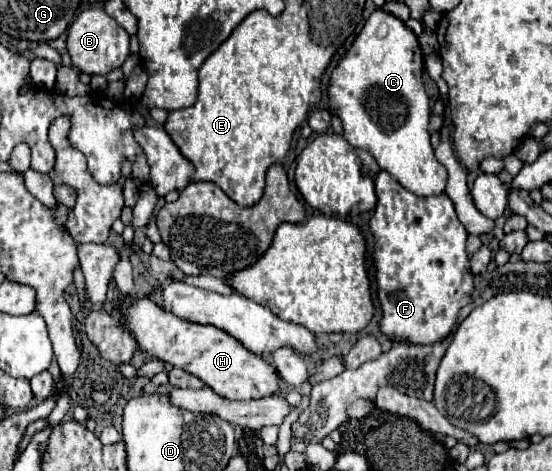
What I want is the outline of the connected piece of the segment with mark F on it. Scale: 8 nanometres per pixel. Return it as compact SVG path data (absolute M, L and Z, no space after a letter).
M381 171L375 179L375 193L377 193L377 209L375 209L375 215L371 217L371 231L373 231L373 237L375 237L375 267L377 267L377 293L379 293L379 303L383 307L383 321L381 321L381 329L383 333L393 339L393 341L409 341L409 343L417 343L417 345L429 345L429 343L437 343L441 339L445 339L457 317L459 317L459 309L465 307L469 303L469 293L473 291L473 275L469 271L469 255L465 251L465 241L467 241L467 231L465 227L461 225L461 221L457 219L455 215L455 209L453 209L453 203L451 199L441 193L441 195L435 195L435 197L417 197L415 193L407 191L405 187L401 187L391 175L387 175L387 171Z

